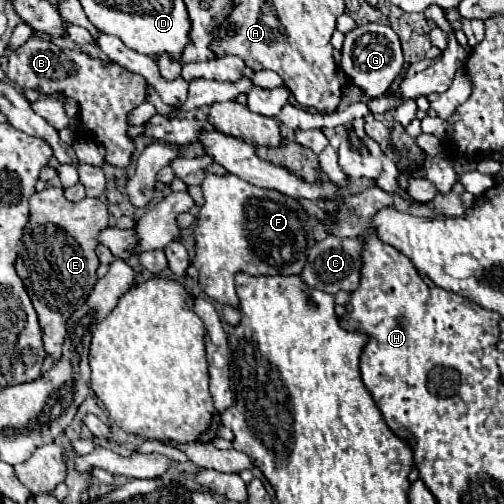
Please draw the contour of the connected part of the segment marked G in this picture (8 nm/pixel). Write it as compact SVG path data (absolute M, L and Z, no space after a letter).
M368 23L364 27L356 27L354 31L346 33L346 39L342 45L340 67L346 73L348 81L360 87L366 97L376 99L376 97L386 95L392 81L400 75L404 67L398 35L388 25L382 25L382 23Z

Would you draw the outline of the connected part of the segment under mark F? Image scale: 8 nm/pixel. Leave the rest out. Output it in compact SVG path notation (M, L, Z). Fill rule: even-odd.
M206 175L202 181L202 191L206 203L198 213L198 223L194 229L196 257L192 265L198 269L200 287L210 299L218 301L220 305L238 307L238 295L234 291L234 275L240 271L248 275L300 275L306 261L306 251L316 243L314 241L316 219L310 217L298 201L272 189L254 187L234 175L226 177Z

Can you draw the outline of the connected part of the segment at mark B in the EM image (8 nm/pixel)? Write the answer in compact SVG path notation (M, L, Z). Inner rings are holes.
M30 37L20 49L12 51L12 55L8 57L8 77L20 89L34 89L38 93L64 91L80 107L84 135L106 147L106 163L112 163L116 167L126 167L130 163L134 143L126 135L126 115L142 101L146 101L148 83L144 81L144 77L136 77L120 65L92 59L86 53L60 49L58 45L42 37Z

